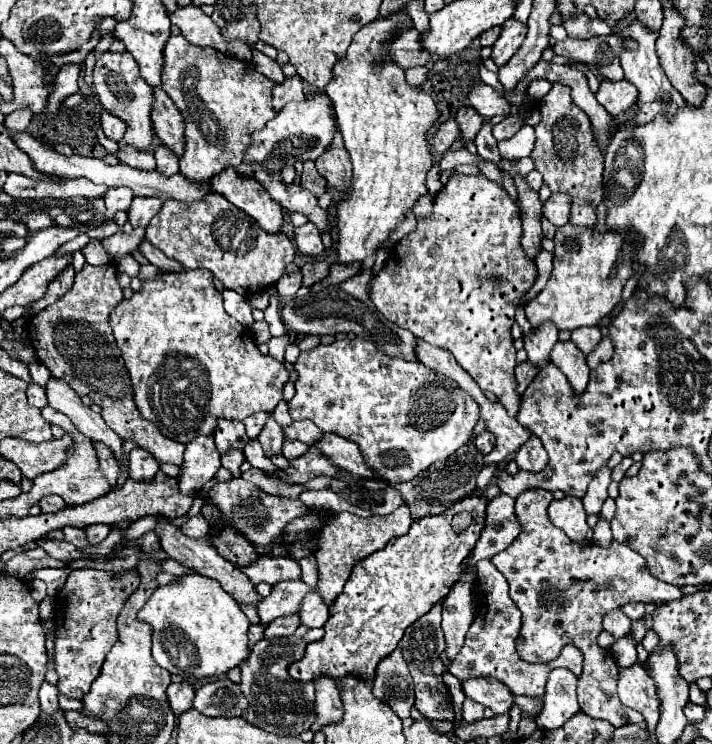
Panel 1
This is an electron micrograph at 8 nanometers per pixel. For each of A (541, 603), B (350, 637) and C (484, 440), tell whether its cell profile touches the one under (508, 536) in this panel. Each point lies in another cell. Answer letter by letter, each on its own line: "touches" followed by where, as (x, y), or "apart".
A: touches (516, 537)
B: touches (480, 533)
C: apart

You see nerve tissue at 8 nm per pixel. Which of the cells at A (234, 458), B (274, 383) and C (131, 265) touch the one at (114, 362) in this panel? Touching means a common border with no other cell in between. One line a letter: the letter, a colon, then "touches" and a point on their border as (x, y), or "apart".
A: apart
B: touches (131, 382)
C: touches (115, 267)

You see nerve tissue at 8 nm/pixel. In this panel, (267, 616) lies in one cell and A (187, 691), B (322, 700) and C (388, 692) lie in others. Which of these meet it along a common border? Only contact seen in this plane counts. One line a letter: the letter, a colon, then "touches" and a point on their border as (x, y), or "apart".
A: apart
B: apart
C: apart

